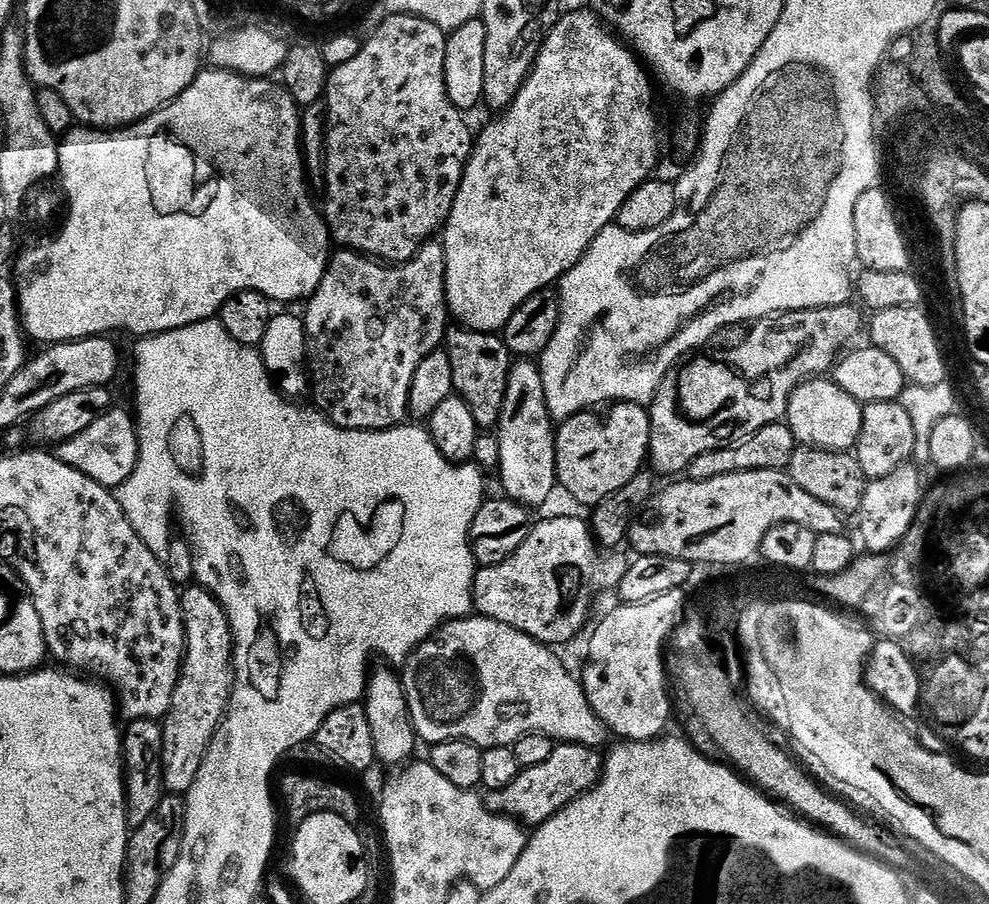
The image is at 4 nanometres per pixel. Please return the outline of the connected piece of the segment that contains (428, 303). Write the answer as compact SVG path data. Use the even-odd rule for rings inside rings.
M429 242L405 264L389 266L384 262L377 262L359 252L340 250L329 259L328 268L324 272L322 282L313 296L306 301L308 309L302 312L304 333L306 334L306 346L308 347L307 371L310 373L310 392L316 395L314 401L317 409L323 410L332 423L339 428L359 428L366 432L380 432L384 428L394 428L405 423L409 419L408 399L410 398L410 386L414 382L414 370L431 352L437 351L445 343L446 333L450 327L450 313L446 302L446 286L444 285L444 246L440 242Z

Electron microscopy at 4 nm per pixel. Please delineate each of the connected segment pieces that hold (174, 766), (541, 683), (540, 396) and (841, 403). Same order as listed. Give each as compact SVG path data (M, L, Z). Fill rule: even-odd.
M188 586L180 592L182 618L186 630L184 661L180 663L178 686L174 690L174 698L167 716L163 717L164 745L162 746L162 774L164 787L172 794L187 794L190 786L194 786L194 778L198 778L198 770L206 758L206 750L218 730L221 720L228 710L228 699L232 697L234 673L232 671L232 631L226 618L226 610L205 588Z
M479 614L464 616L460 620L449 620L442 627L437 628L423 644L414 649L411 656L404 661L402 665L402 679L404 689L406 690L406 702L410 706L410 716L414 722L414 730L425 745L431 746L450 742L451 740L469 740L471 744L483 750L493 748L494 746L511 746L531 732L541 732L543 736L549 736L554 742L563 742L565 744L584 744L587 748L603 749L603 744L610 740L608 727L600 721L598 714L590 706L590 702L584 693L584 685L579 679L576 680L568 673L568 668L555 656L553 649L547 644L539 644L534 638L514 630L508 624L503 624L497 620L491 620Z
M520 358L513 363L506 382L506 398L502 402L500 423L495 433L500 439L498 475L500 475L500 484L504 487L503 495L529 510L537 510L536 508L542 507L551 498L552 491L557 491L558 481L556 479L557 429L554 427L550 410L546 406L546 386L542 386L540 365L535 359Z
M813 378L798 385L788 403L786 423L797 445L831 452L852 452L862 430L863 407L831 379Z

